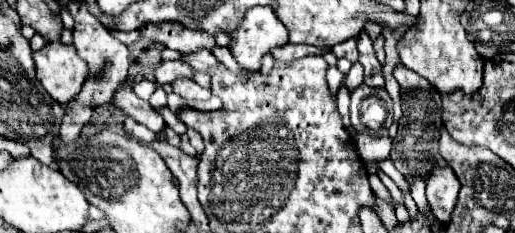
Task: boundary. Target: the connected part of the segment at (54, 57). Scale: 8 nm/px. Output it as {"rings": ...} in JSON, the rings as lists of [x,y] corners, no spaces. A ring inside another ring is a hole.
{"rings":[[[49,42],[45,44],[45,48],[33,54],[33,60],[37,70],[37,80],[43,84],[43,88],[49,92],[53,100],[57,100],[59,104],[69,104],[81,92],[81,86],[87,78],[87,62],[79,58],[77,48],[73,44],[65,46],[61,42]]]}

